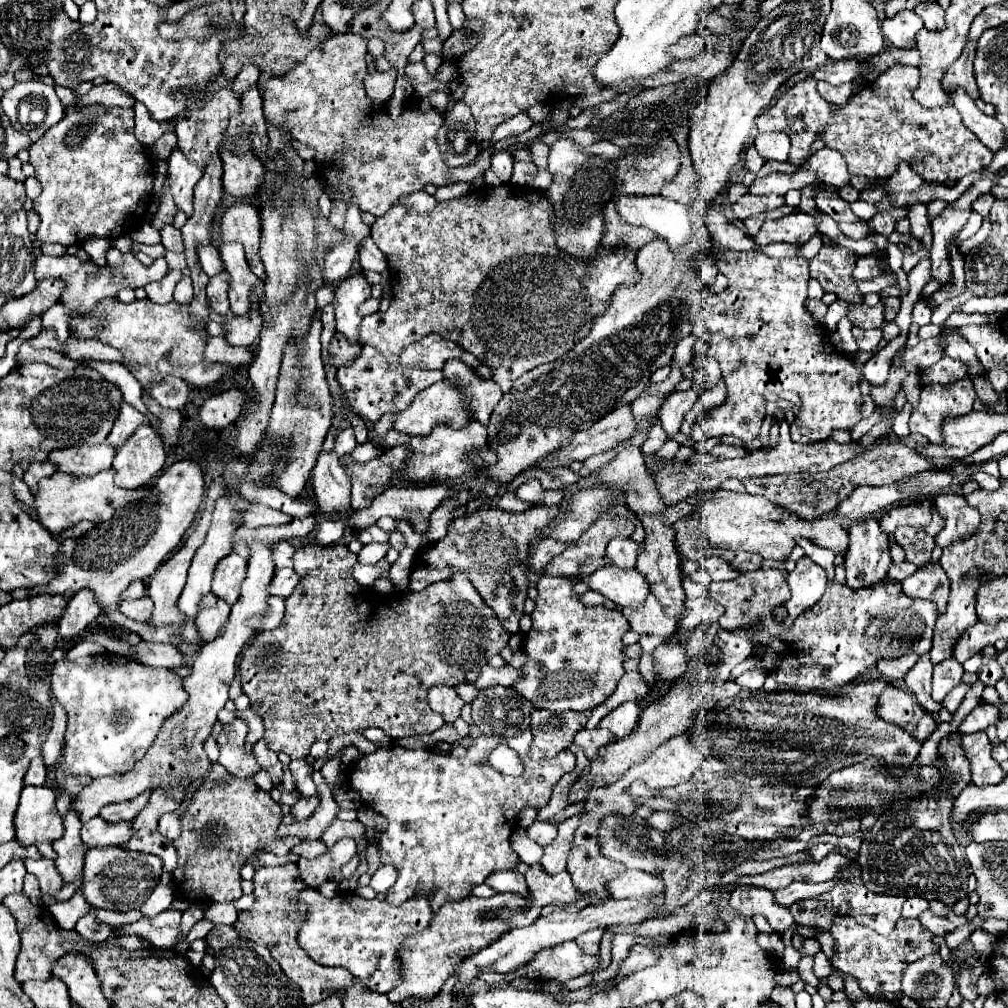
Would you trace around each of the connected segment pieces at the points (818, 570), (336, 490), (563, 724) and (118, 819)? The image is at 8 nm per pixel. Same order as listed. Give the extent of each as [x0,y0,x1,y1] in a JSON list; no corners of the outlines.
[[785,557,827,620],[311,451,351,515],[529,711,589,759],[101,793,149,823]]

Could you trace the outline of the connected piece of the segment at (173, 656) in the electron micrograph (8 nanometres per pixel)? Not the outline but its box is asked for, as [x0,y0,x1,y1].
[133,641,183,669]

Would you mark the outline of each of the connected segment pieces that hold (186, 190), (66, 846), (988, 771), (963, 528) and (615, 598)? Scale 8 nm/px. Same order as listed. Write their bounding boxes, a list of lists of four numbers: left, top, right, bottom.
[[169,149,203,215],[53,809,85,885],[961,731,1005,787],[935,493,979,547],[589,567,649,607]]

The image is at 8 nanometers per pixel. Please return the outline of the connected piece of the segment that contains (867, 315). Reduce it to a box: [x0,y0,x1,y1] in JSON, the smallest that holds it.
[847,301,885,329]

